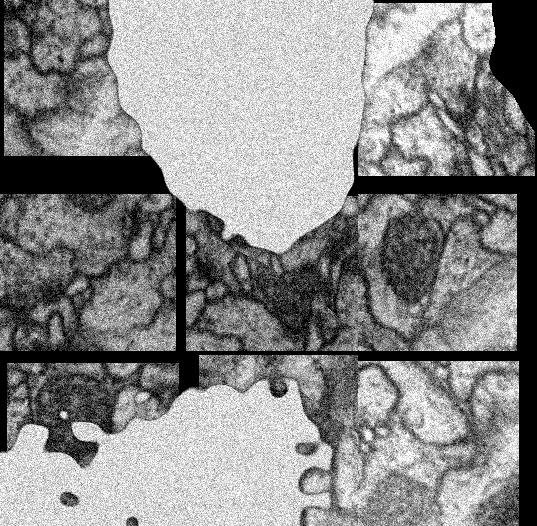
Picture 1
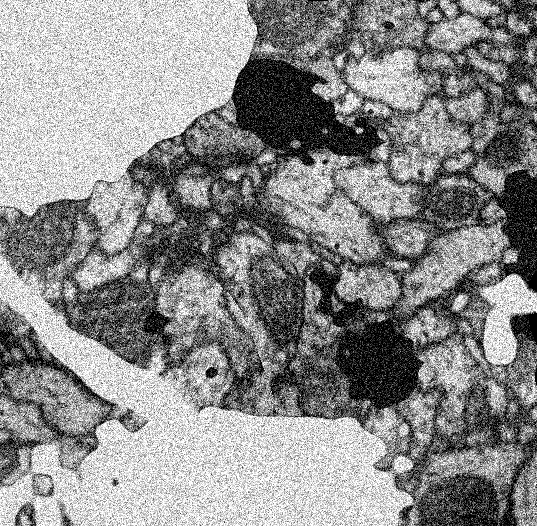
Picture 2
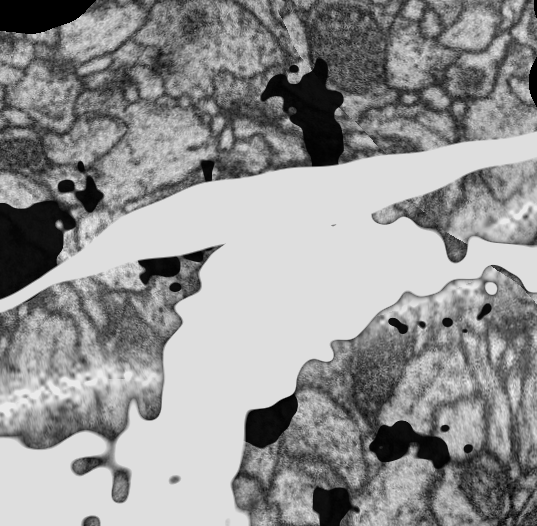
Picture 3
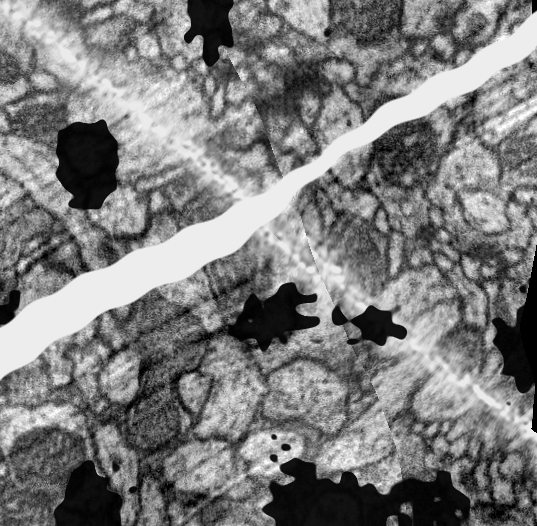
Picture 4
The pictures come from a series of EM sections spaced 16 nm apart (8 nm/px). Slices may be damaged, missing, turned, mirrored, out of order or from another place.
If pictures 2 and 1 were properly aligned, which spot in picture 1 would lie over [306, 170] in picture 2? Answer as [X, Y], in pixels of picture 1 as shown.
[127, 288]

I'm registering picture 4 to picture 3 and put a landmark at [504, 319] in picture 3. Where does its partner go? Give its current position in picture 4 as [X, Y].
[472, 248]

